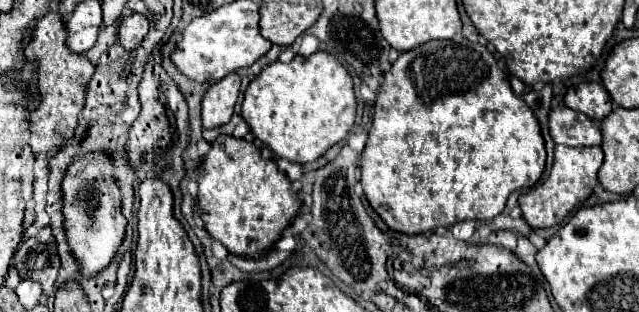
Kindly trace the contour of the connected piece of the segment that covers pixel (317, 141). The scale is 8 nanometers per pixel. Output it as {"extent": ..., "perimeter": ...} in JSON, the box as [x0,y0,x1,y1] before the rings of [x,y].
{"extent":[241,51,355,163],"perimeter":[[[323,51],[311,57],[295,55],[289,63],[269,63],[245,89],[241,115],[251,133],[279,159],[309,163],[347,137],[355,123],[355,93],[349,71]]]}

